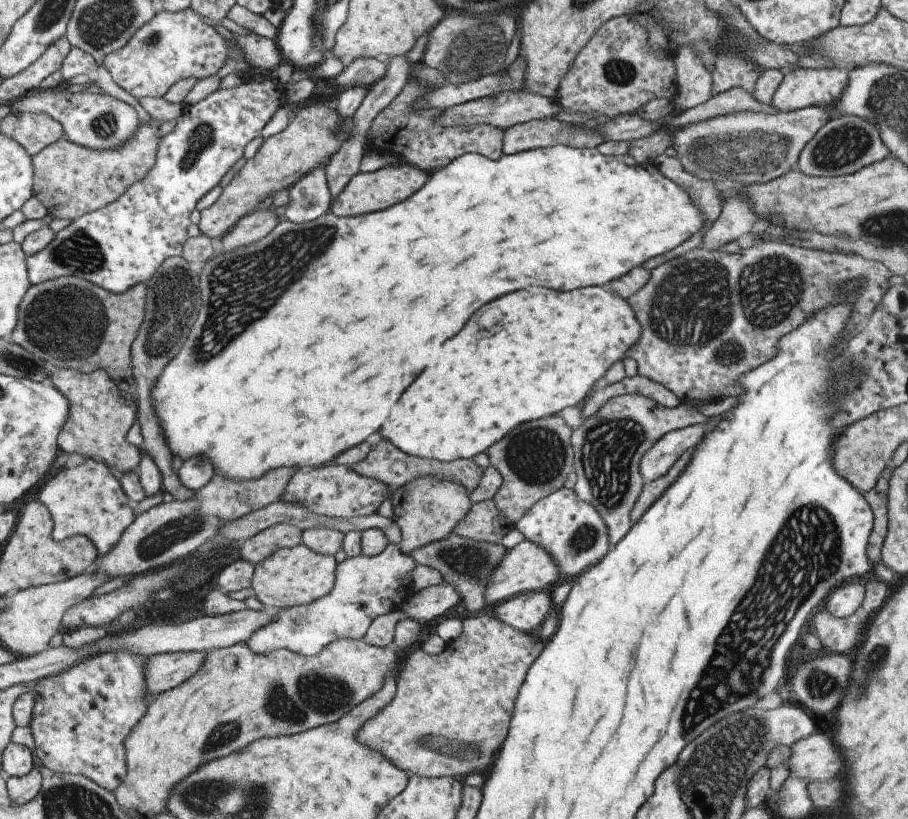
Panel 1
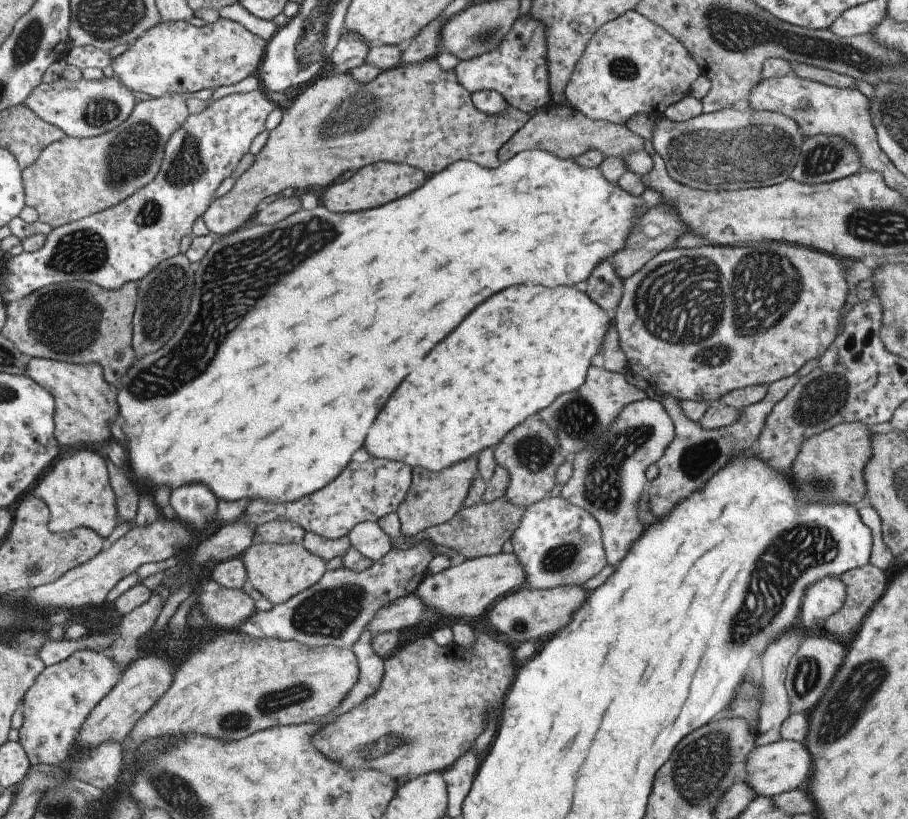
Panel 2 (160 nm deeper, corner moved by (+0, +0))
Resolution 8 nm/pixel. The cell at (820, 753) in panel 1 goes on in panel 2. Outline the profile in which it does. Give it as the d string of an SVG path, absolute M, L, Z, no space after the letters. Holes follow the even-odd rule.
M777 740L766 745L753 745L746 754L744 783L754 792L755 797L778 795L785 791L803 788L811 774L811 758L803 743Z

